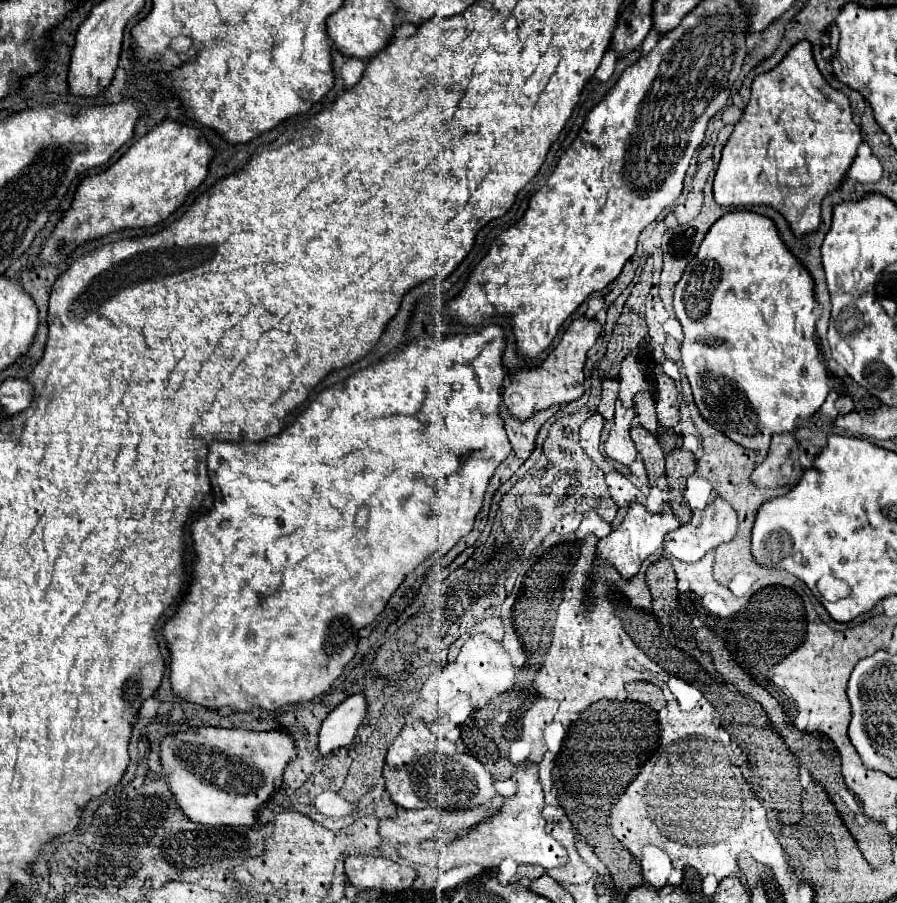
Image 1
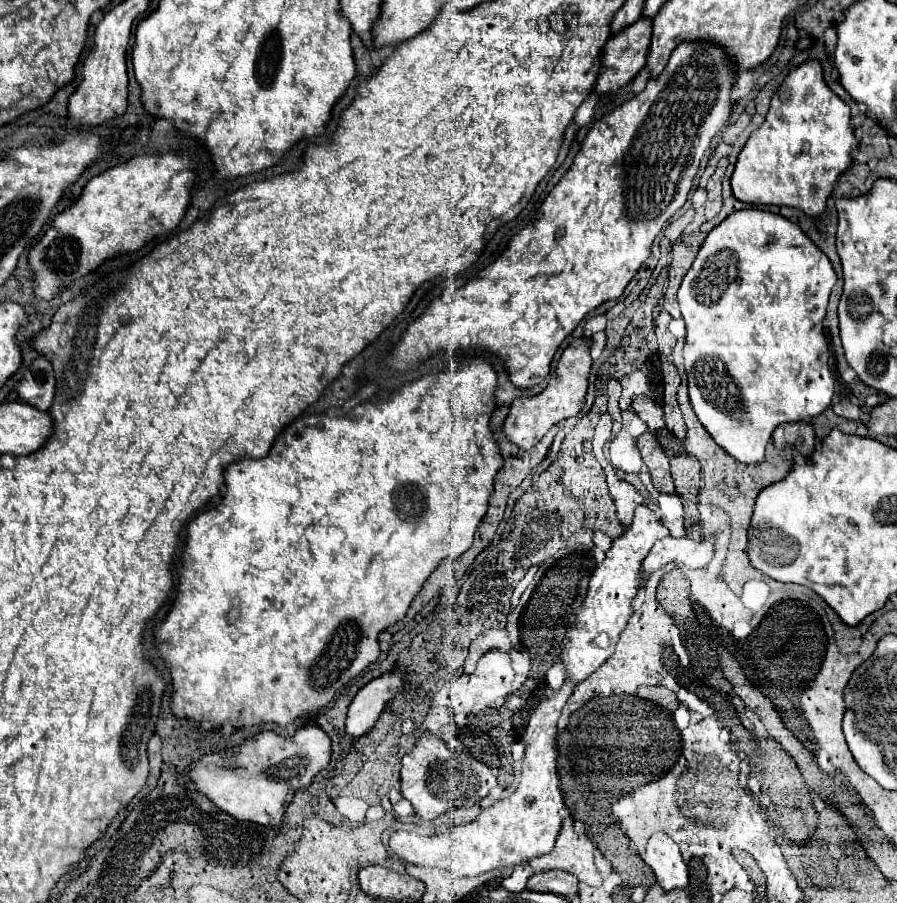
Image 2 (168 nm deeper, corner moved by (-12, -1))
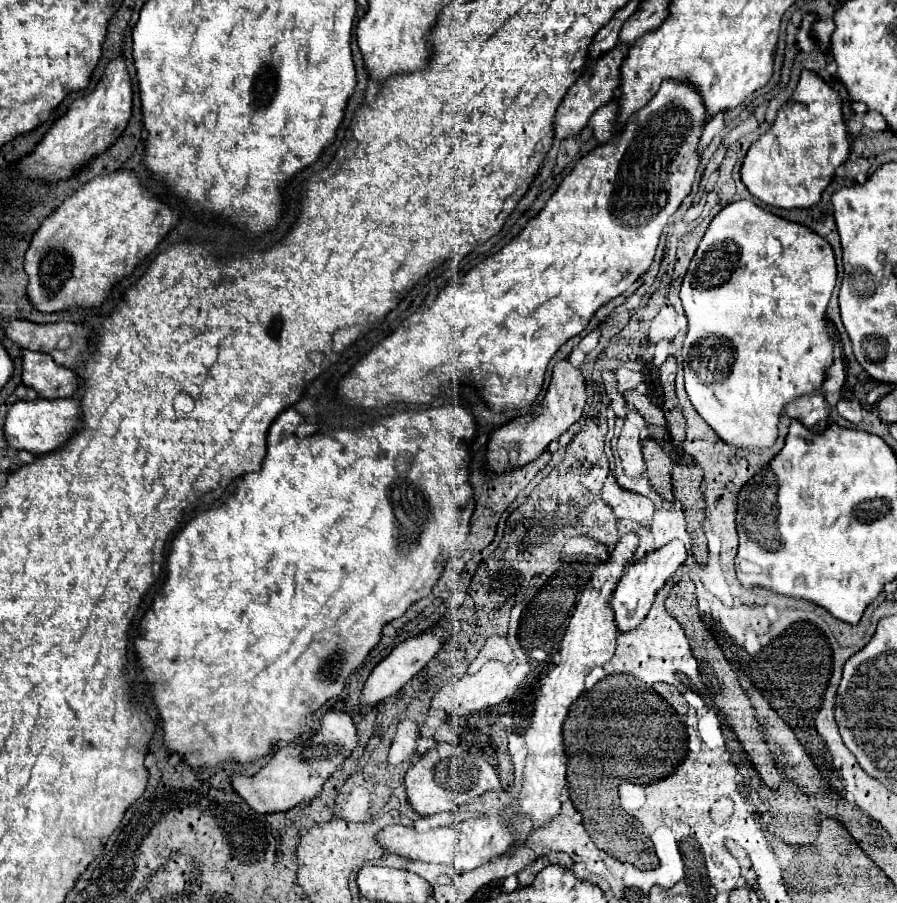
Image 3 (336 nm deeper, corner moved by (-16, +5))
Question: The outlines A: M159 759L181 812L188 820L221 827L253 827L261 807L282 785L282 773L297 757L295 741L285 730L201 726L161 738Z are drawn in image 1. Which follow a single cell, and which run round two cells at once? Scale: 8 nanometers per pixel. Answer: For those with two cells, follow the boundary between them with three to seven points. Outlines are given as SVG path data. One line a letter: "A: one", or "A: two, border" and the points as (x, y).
A: one

